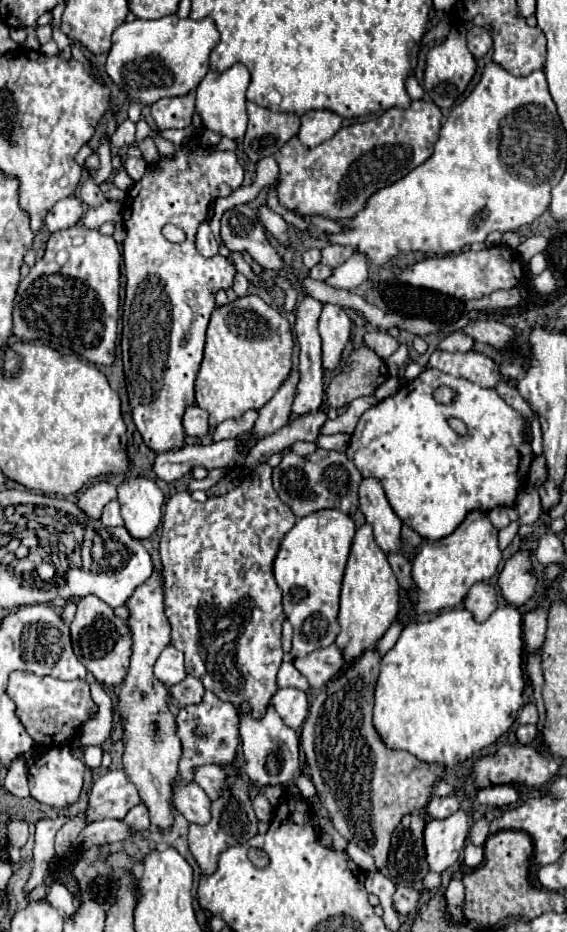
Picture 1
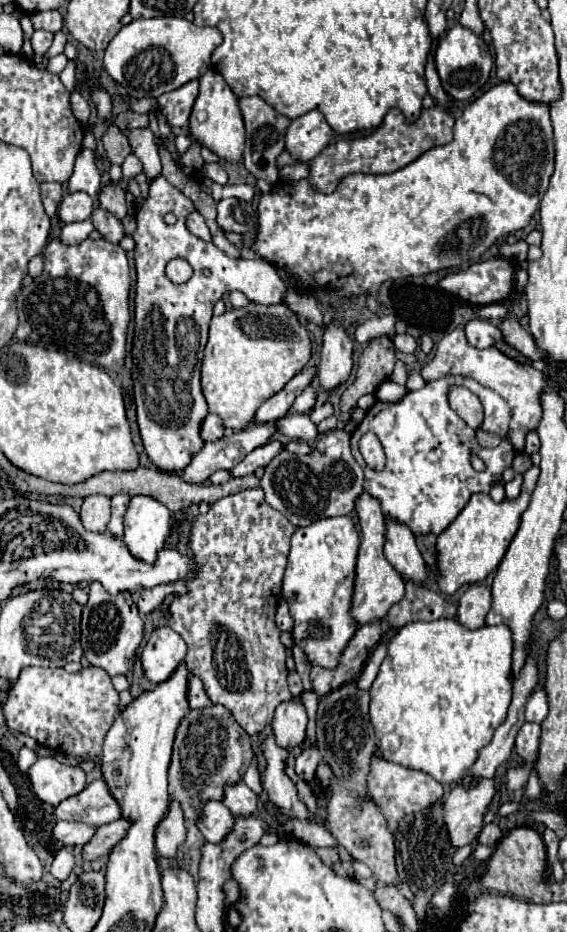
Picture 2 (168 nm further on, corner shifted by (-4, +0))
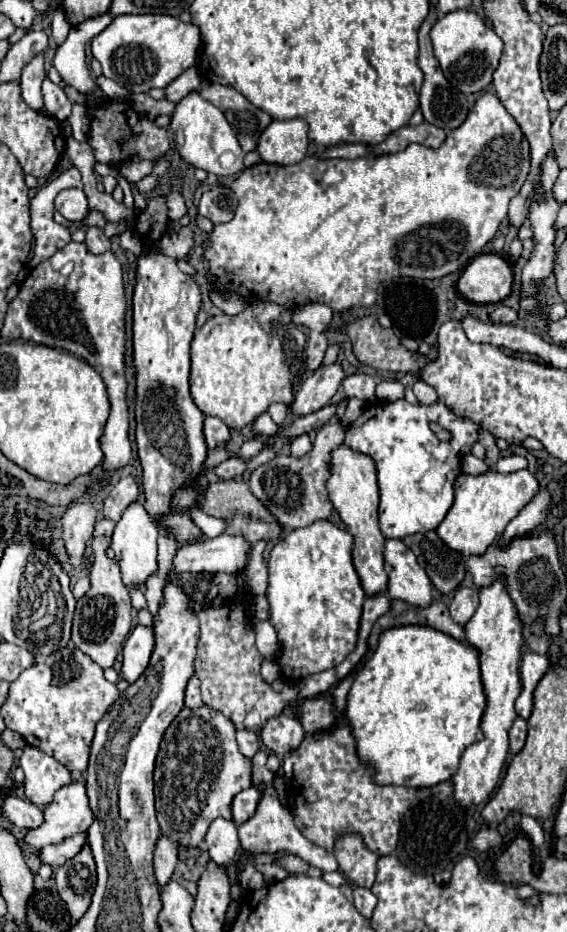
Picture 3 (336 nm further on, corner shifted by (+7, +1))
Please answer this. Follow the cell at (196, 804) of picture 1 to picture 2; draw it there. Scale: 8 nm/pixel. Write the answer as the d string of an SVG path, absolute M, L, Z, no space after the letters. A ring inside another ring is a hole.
M208 801L204 805L204 813L202 813L202 817L196 825L198 825L198 829L202 831L202 835L206 837L208 843L218 845L232 831L234 817L232 817L230 809L226 805L222 805L220 801Z

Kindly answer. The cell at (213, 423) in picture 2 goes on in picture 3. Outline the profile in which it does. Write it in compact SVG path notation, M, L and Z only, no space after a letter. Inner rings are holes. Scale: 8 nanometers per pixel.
M205 416L203 434L209 448L215 448L217 444L227 444L229 440L229 428L215 416Z

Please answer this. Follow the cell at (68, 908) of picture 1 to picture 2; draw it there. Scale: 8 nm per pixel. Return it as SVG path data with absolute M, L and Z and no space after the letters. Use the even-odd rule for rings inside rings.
M62 849L62 851L58 851L56 857L54 857L50 873L52 873L52 877L56 877L58 881L64 881L64 879L70 875L72 867L74 867L74 855L72 855L72 851L70 851L70 849Z

